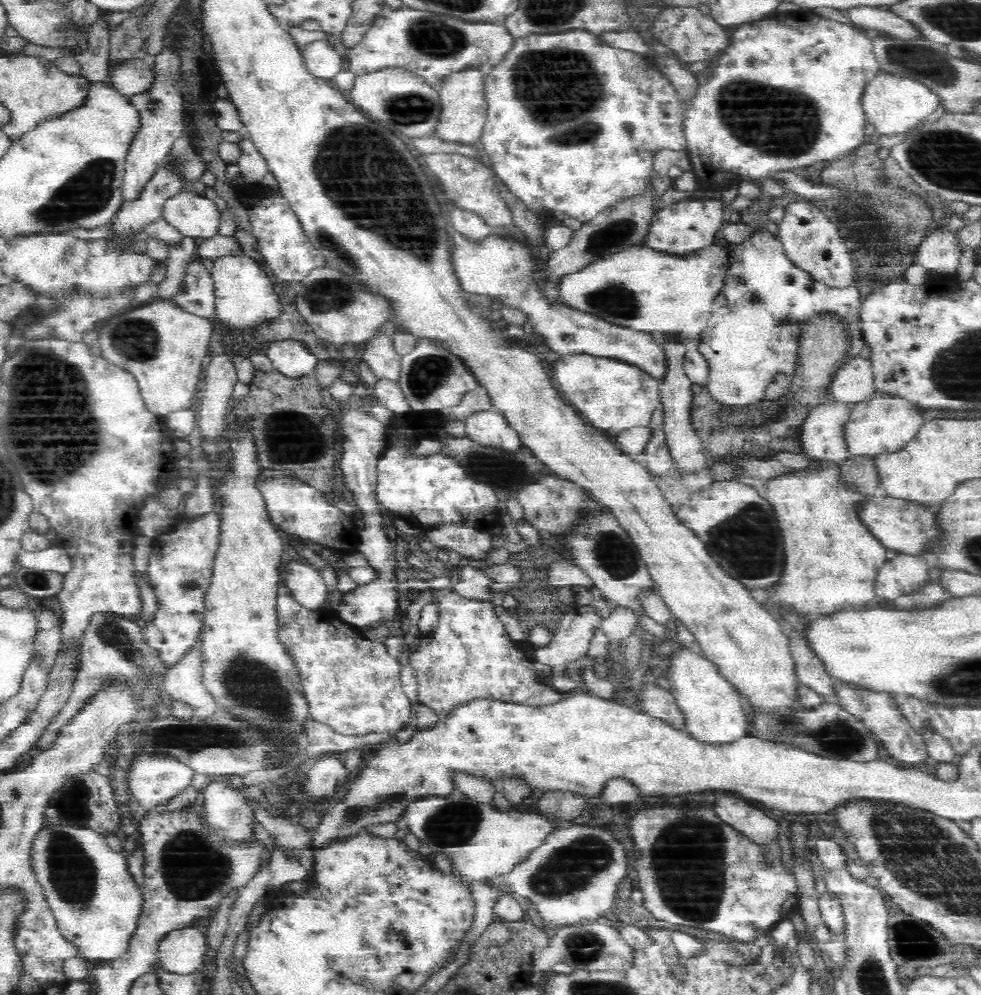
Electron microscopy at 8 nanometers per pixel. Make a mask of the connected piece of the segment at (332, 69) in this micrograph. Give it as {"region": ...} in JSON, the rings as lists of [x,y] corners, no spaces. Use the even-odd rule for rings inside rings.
{"region":[[[314,41],[300,49],[307,69],[318,78],[332,79],[346,70],[345,57],[328,41]]]}

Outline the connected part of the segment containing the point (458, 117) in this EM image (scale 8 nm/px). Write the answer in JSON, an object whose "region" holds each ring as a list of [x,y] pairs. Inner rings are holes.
{"region":[[[464,70],[452,74],[438,86],[441,112],[433,128],[433,138],[452,144],[479,144],[486,122],[486,102],[483,92],[485,70]]]}

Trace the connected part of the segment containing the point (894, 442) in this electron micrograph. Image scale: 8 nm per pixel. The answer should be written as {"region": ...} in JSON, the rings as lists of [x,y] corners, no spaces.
{"region":[[[876,390],[866,402],[853,405],[850,422],[847,428],[847,442],[850,445],[850,456],[879,454],[901,449],[916,437],[924,422],[924,408],[920,403],[900,395],[893,395]]]}

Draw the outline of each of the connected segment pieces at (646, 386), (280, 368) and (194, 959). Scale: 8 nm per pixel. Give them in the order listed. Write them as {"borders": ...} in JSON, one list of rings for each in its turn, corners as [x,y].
{"borders":[[[[564,356],[555,370],[555,379],[564,399],[592,422],[597,430],[613,437],[618,432],[648,426],[660,408],[661,383],[640,368],[613,359],[594,360],[596,356]]],[[[292,341],[270,343],[264,352],[275,371],[289,378],[307,376],[320,364],[300,343]]],[[[191,924],[163,936],[157,957],[162,970],[183,975],[202,968],[206,951],[205,933]]]]}

